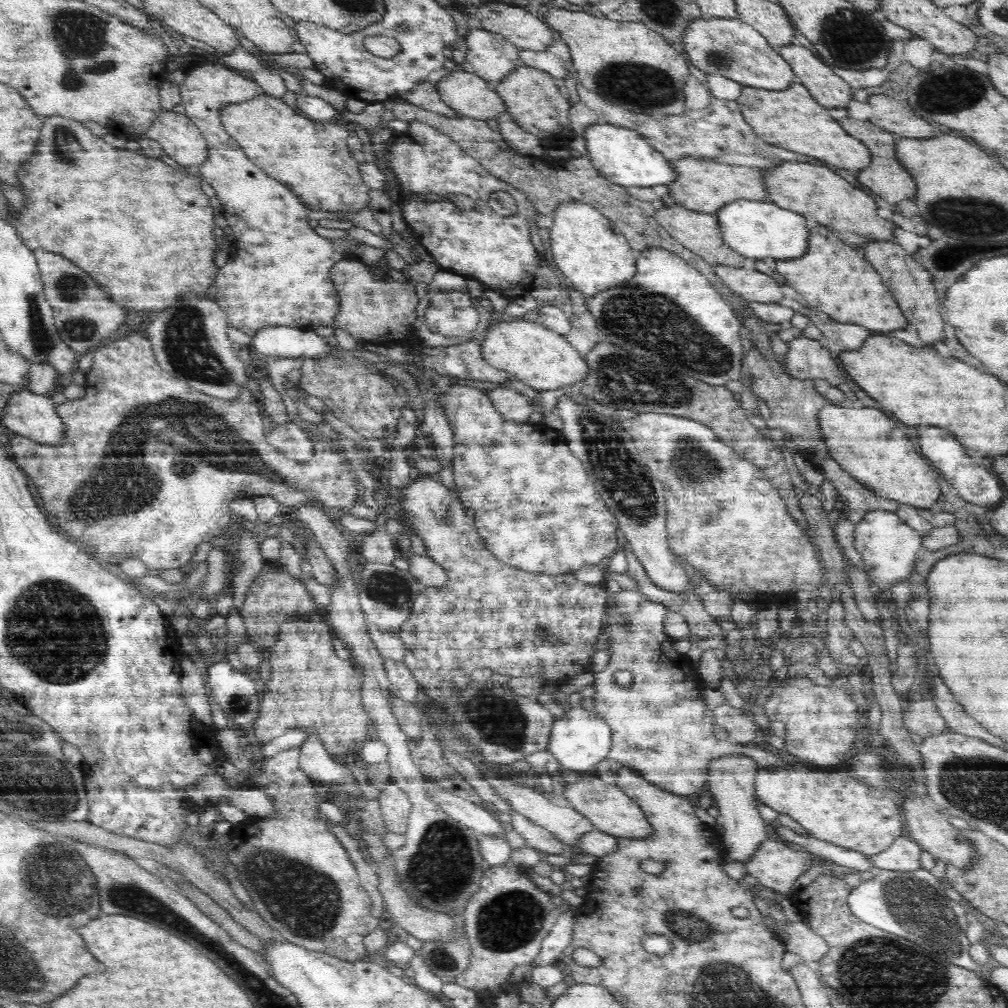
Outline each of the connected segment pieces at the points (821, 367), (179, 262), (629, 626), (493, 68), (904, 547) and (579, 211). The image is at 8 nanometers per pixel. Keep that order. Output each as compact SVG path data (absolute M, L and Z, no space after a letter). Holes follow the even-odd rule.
M800 336L789 345L786 358L786 369L794 379L812 383L815 379L822 379L830 382L834 387L844 388L845 382L842 370L830 356L824 340L815 341Z
M50 116L45 117L43 121L36 150L28 160L21 162L16 172L17 178L22 182L28 208L22 210L18 218L10 216L10 222L14 222L16 234L20 235L24 245L32 250L55 252L72 260L74 265L88 272L90 277L96 280L100 290L112 296L110 299L124 307L124 311L129 314L153 315L168 308L184 294L206 294L206 290L214 285L214 278L217 278L219 270L212 262L216 248L212 234L212 208L215 204L200 190L200 180L196 176L176 172L173 167L166 166L166 163L158 162L158 159L152 160L146 158L146 155L140 156L128 150L108 146L102 137L94 136L77 120ZM88 170L96 170L96 178L84 176L92 174Z
M621 590L611 594L605 608L604 630L608 632L610 641L610 660L603 671L594 675L591 684L593 707L599 716L607 721L612 729L612 744L607 758L612 758L625 767L636 771L642 778L658 785L662 790L694 799L705 790L708 780L708 765L720 756L750 756L758 768L772 768L776 764L784 764L778 754L768 753L754 743L736 749L736 743L716 738L712 729L714 719L712 710L706 708L701 692L700 675L692 669L695 658L691 654L674 650L672 638L664 631L667 608L656 601L646 598L640 591ZM618 670L628 670L632 673L633 681L629 690L618 686L614 674Z
M472 29L467 34L465 66L495 86L519 65L520 49L497 32Z
M884 510L866 512L856 521L855 548L864 562L864 571L872 583L881 589L888 589L891 584L905 580L914 572L914 558L922 548L922 537L918 531L904 524L896 513Z
M568 200L561 201L557 205L552 218L550 243L554 262L578 292L584 296L594 296L596 292L604 292L605 289L612 289L616 285L621 286L626 280L635 276L636 254L633 248L628 244L622 231L614 227L610 219L601 211L596 210L590 204L584 204L583 201Z

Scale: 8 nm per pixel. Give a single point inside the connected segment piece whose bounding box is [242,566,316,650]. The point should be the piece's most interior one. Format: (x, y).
(273, 593)

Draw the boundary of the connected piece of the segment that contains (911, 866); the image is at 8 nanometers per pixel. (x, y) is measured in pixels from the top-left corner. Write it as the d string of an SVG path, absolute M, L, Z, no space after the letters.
M909 836L898 838L886 851L874 854L870 861L874 868L895 871L922 869L920 855L923 849Z

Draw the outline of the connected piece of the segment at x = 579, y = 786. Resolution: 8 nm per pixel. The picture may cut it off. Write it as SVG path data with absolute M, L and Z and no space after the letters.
M594 776L590 780L568 782L564 788L564 796L570 801L571 806L584 816L594 829L600 830L620 841L648 837L655 831L648 823L640 805L629 797L622 788L614 784L614 779L607 781Z

